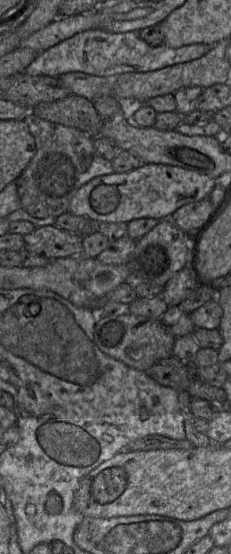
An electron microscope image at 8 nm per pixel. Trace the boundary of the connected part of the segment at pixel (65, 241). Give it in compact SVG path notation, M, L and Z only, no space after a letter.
M55 225L37 227L23 237L24 251L33 255L50 260L83 255L83 238Z

